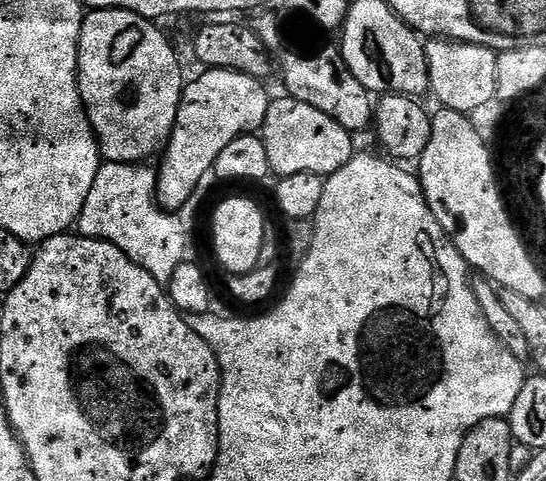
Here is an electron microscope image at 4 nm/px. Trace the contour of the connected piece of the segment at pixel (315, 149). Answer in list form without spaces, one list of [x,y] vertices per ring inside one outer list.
[[[275,97],[268,108],[268,116],[260,131],[260,137],[268,148],[268,164],[275,175],[287,174],[335,174],[348,164],[356,153],[351,131],[346,130],[332,116],[324,116],[312,104],[304,104],[298,98]]]

